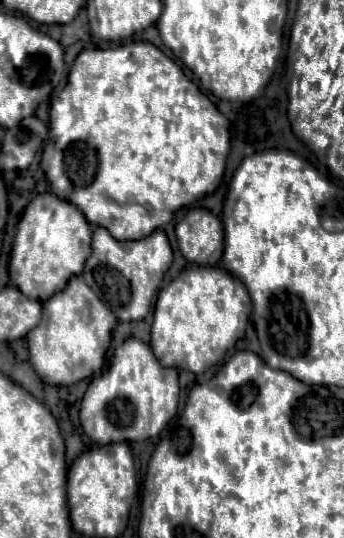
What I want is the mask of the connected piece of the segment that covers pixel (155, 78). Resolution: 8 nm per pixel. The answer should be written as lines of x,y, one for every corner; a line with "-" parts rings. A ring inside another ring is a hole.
131,41
106,50
90,48
78,54
68,74
68,84
51,101
50,138
44,146
42,170
48,176
52,192
78,206
90,224
104,226
116,240
142,240
168,224
176,210
194,204
218,188
230,143
230,122
182,68
154,44
-
74,136
98,152
94,180
86,184
74,184
64,166
66,146
72,144

